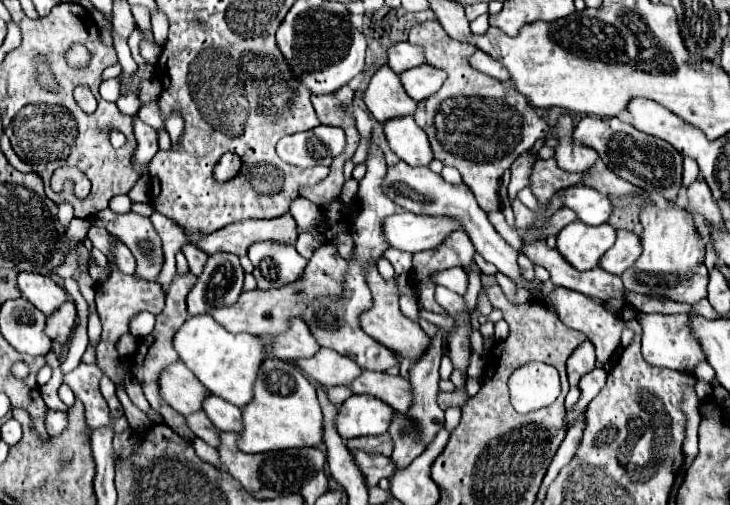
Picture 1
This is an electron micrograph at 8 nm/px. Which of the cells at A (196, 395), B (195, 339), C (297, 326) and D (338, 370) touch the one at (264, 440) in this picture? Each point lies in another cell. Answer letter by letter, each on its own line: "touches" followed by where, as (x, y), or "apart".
A: apart
B: touches (254, 382)
C: touches (279, 358)
D: touches (303, 373)

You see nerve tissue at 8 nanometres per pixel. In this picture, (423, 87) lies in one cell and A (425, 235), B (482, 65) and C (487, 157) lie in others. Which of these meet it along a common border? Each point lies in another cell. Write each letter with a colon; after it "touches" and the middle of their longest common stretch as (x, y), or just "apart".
A: apart
B: apart
C: touches (441, 84)

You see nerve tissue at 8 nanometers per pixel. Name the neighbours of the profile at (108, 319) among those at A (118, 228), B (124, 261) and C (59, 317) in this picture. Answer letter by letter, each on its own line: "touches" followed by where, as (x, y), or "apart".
A: touches (145, 279)
B: touches (124, 271)
C: apart

